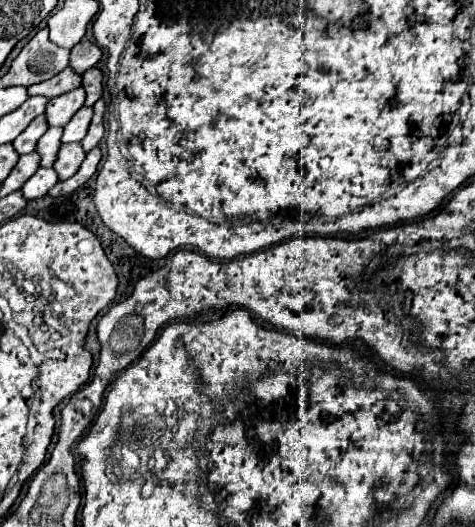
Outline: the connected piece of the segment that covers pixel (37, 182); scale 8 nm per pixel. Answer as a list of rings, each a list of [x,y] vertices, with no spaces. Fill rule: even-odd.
[[[37,169],[33,177],[29,177],[29,181],[23,185],[21,193],[25,199],[39,199],[43,195],[47,195],[47,191],[57,183],[57,173],[53,169]]]

